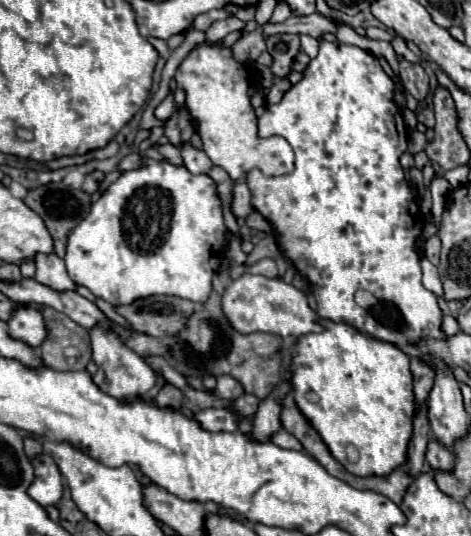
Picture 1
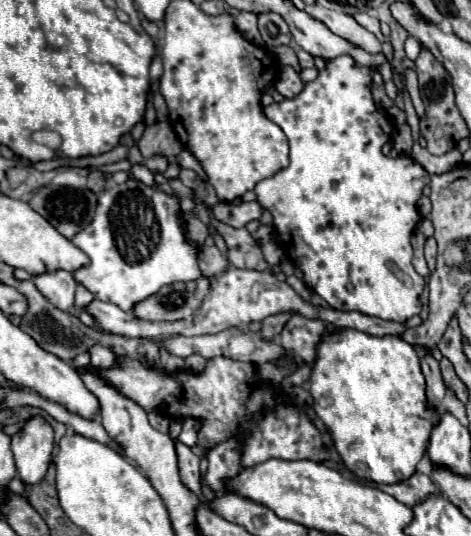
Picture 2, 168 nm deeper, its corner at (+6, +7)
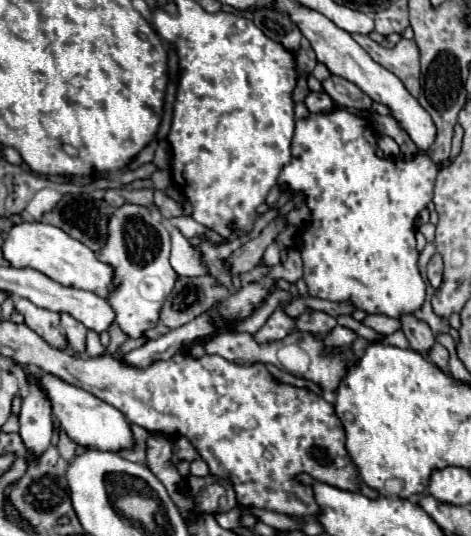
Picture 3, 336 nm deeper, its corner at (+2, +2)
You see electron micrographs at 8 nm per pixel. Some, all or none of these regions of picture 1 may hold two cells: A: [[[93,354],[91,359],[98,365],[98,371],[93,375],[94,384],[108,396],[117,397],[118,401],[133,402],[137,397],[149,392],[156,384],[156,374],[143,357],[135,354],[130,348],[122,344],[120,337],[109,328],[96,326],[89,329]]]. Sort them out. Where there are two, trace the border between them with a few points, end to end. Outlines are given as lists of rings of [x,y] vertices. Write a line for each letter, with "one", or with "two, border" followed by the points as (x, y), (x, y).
A: one

